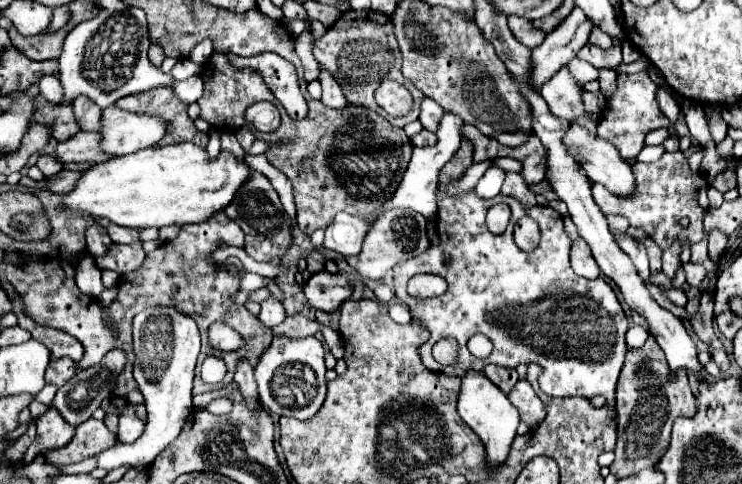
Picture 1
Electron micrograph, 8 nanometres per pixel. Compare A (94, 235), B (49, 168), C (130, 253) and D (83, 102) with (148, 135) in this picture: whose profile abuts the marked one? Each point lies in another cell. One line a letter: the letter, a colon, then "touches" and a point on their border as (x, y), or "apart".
A: apart
B: apart
C: apart
D: touches (101, 120)

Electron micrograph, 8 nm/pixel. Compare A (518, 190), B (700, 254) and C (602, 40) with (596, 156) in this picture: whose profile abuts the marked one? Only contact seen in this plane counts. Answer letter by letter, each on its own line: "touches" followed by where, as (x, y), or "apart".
A: apart
B: apart
C: apart

